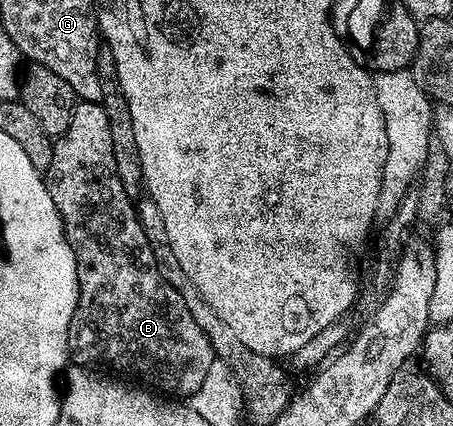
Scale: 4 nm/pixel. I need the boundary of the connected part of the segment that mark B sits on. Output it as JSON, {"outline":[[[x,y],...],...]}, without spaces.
{"outline":[[[76,102],[73,109],[73,121],[69,121],[69,129],[65,129],[65,133],[54,140],[54,145],[53,161],[45,173],[45,182],[49,189],[49,197],[53,197],[53,205],[57,205],[57,213],[63,222],[63,232],[66,233],[69,245],[75,254],[77,281],[79,282],[79,304],[73,313],[73,321],[69,325],[69,341],[67,342],[70,362],[81,367],[99,365],[95,363],[116,367],[117,370],[124,371],[124,373],[119,372],[124,376],[136,375],[139,378],[136,380],[140,384],[167,397],[195,395],[197,389],[201,389],[201,381],[205,381],[205,372],[209,370],[209,365],[213,365],[213,361],[216,359],[215,351],[211,347],[209,337],[205,337],[201,325],[197,325],[197,321],[193,321],[193,313],[189,313],[189,305],[185,305],[181,293],[177,293],[177,289],[173,289],[173,285],[166,283],[157,269],[157,261],[153,257],[153,249],[145,237],[145,229],[139,220],[136,204],[133,202],[132,196],[128,195],[127,190],[121,185],[121,177],[117,177],[117,161],[113,161],[113,137],[109,134],[109,117],[105,117],[102,102]]]}

